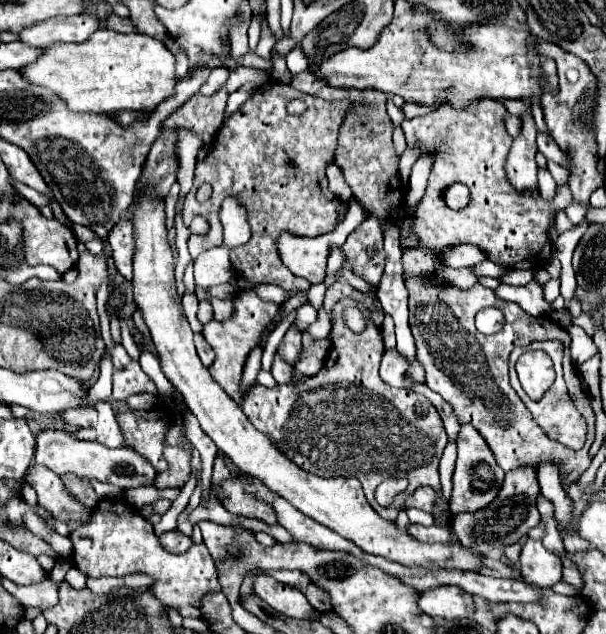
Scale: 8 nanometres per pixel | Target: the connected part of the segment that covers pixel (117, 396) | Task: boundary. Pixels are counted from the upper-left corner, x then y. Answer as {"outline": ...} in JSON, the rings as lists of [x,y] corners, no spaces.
{"outline":[[[107,282],[99,288],[97,292],[97,306],[99,306],[99,316],[101,316],[101,332],[105,346],[111,350],[111,360],[113,360],[113,394],[111,400],[125,400],[131,394],[141,394],[141,392],[155,392],[155,384],[149,380],[149,376],[141,370],[139,362],[131,360],[121,344],[115,344],[109,332],[109,316],[107,316],[107,296],[109,288]]]}

